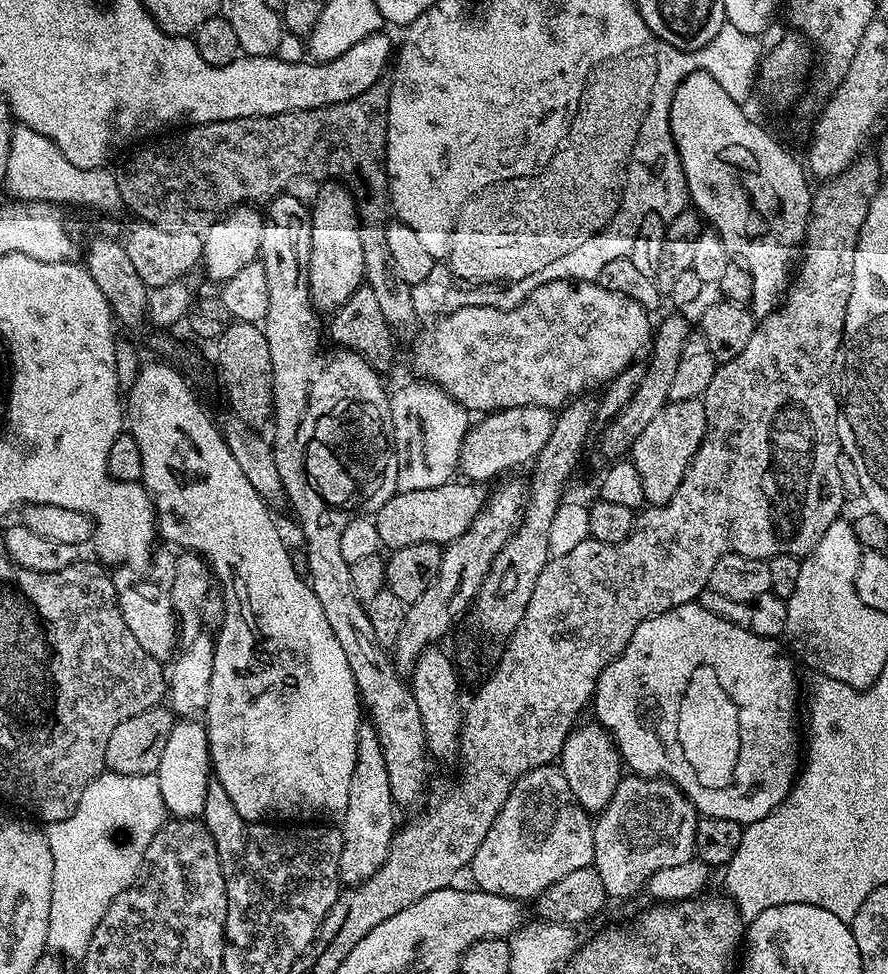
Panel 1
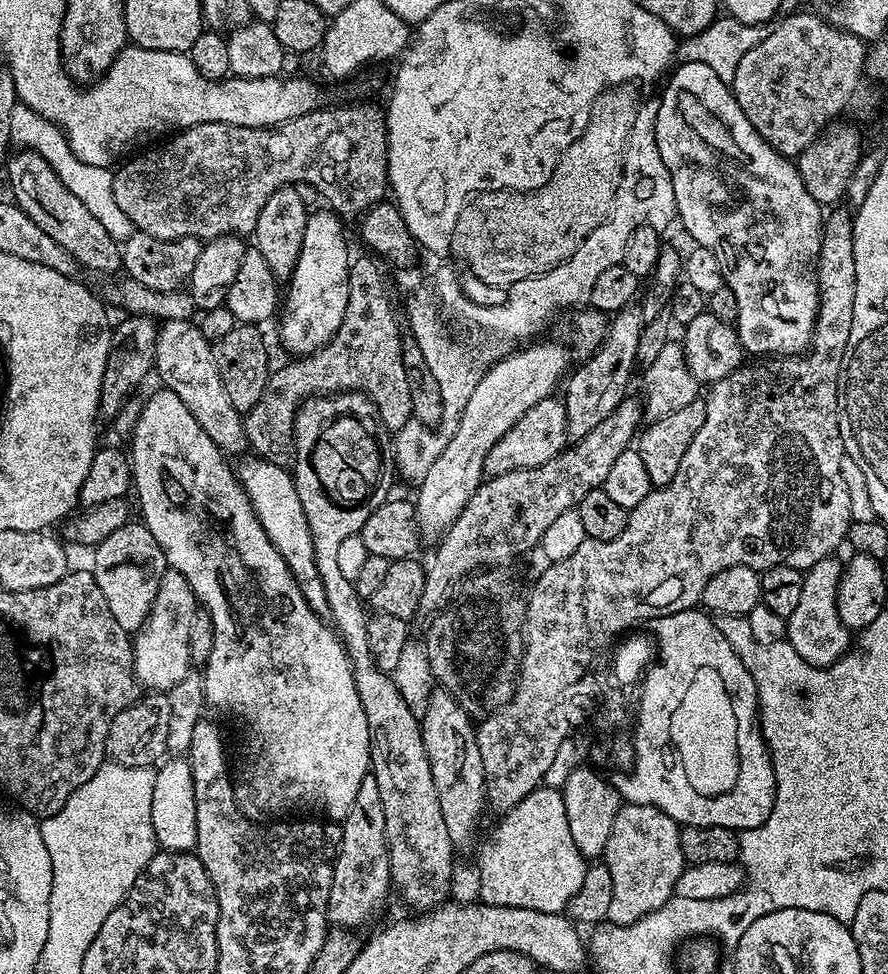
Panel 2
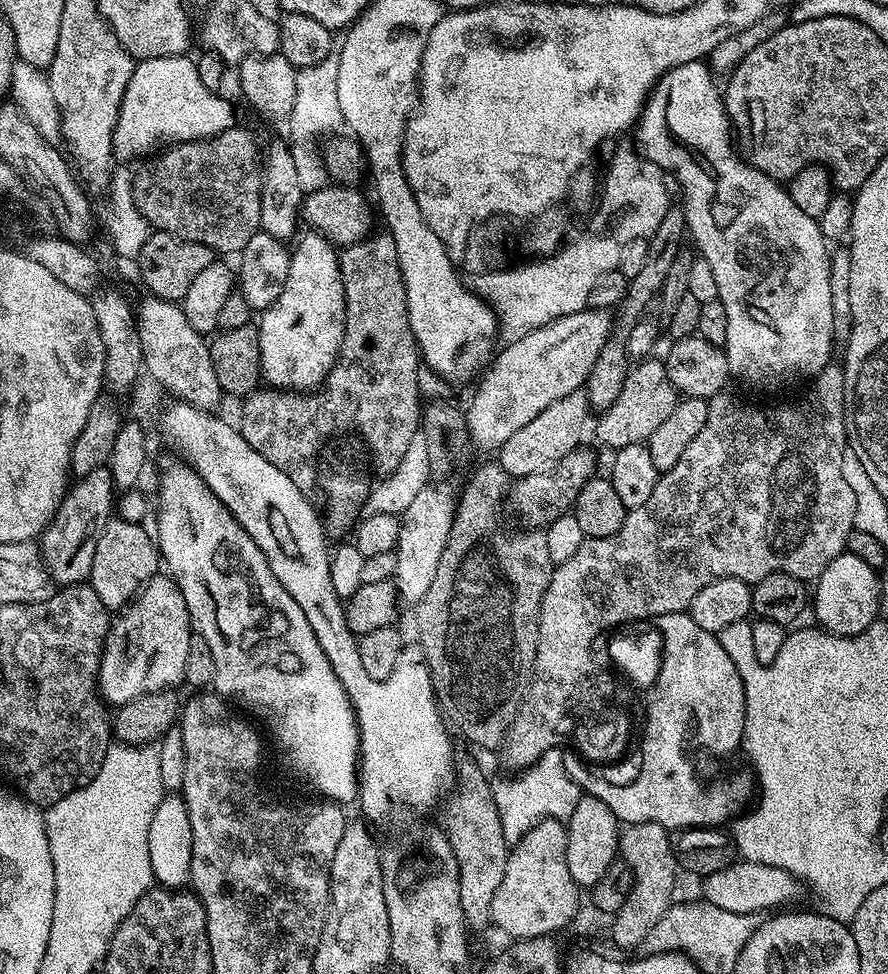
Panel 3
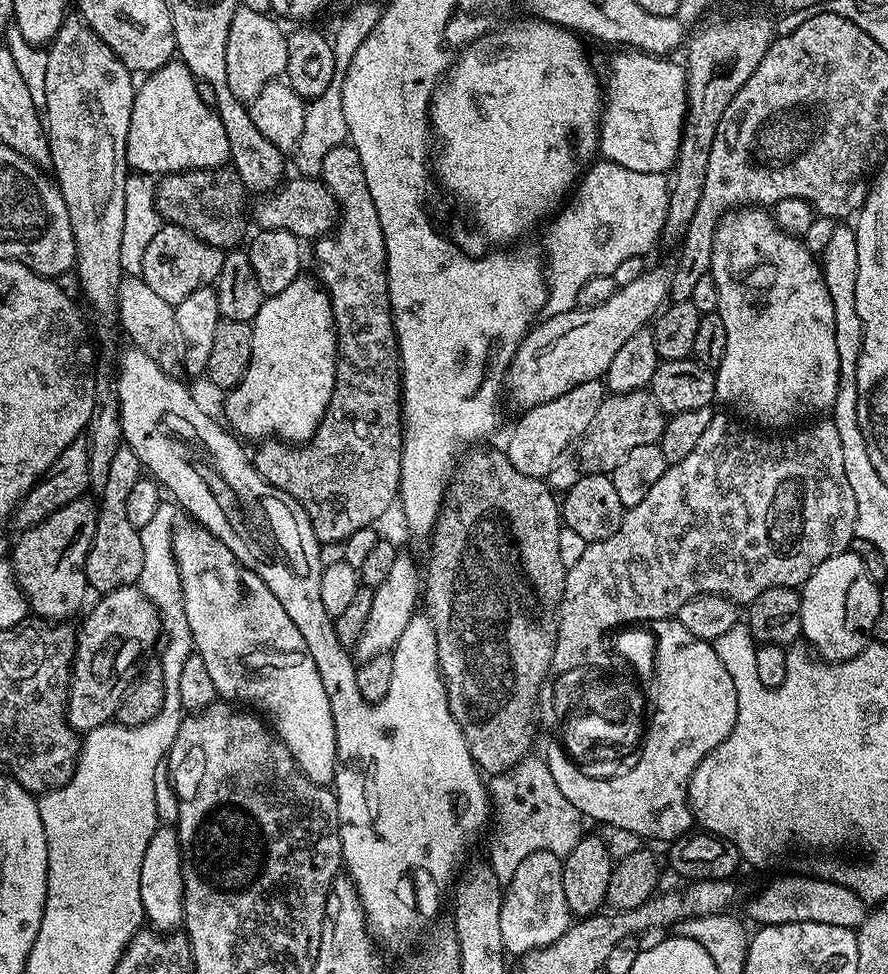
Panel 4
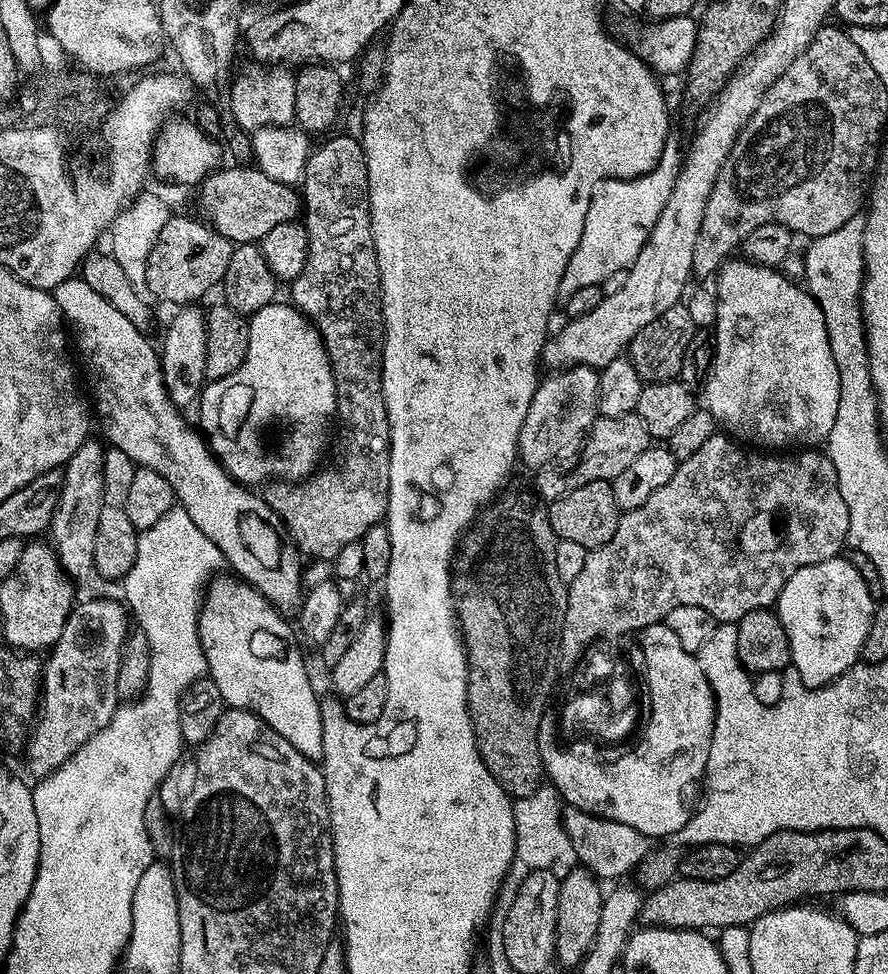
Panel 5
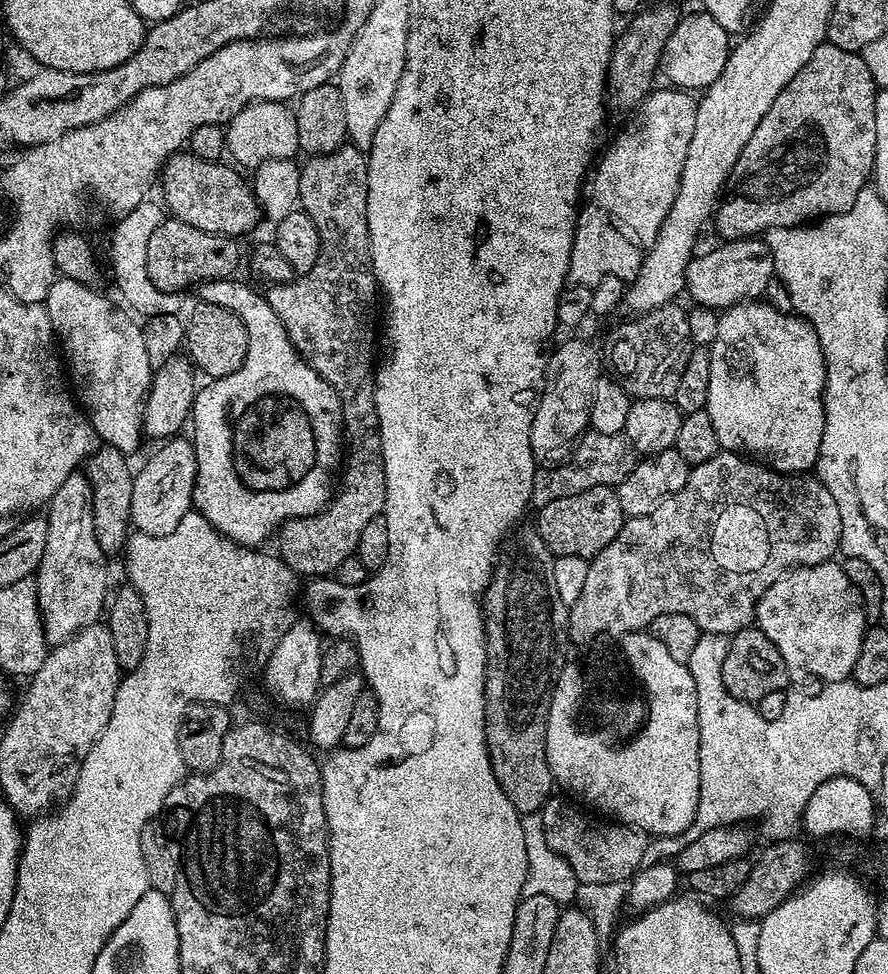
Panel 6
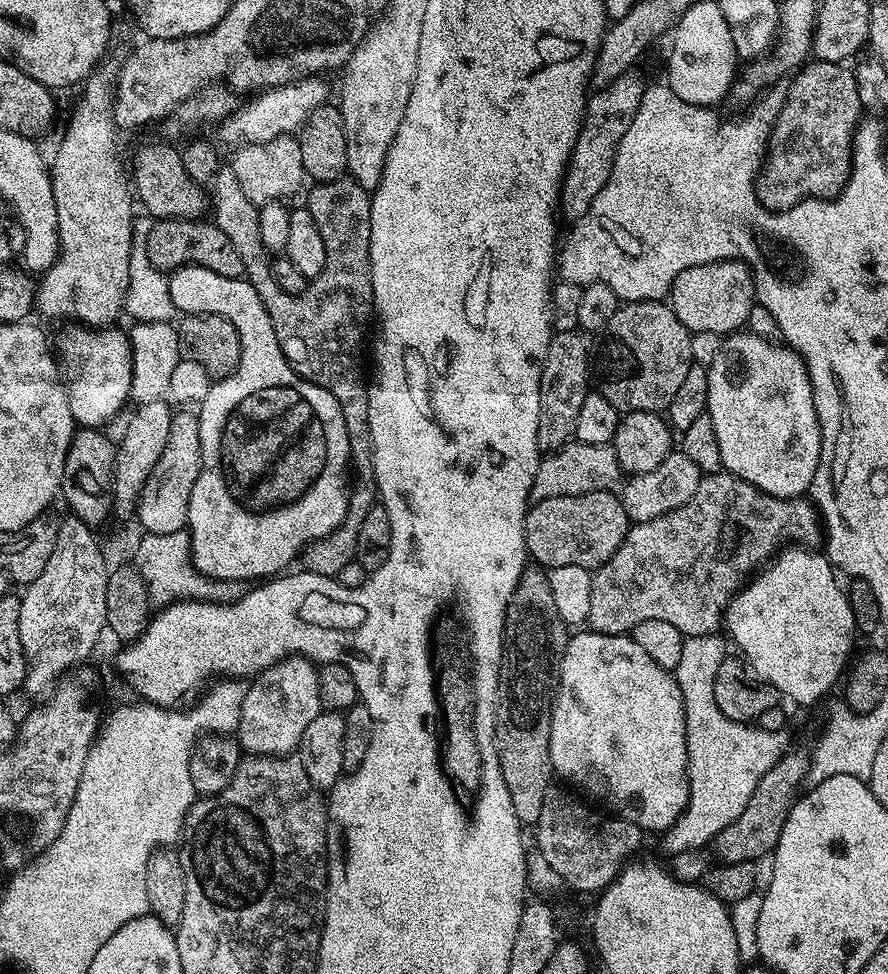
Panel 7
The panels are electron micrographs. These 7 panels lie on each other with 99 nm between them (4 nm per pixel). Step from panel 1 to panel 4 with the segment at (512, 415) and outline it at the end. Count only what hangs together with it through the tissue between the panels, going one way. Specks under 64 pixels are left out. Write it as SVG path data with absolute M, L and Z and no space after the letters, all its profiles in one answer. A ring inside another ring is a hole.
M603 379L587 380L566 394L558 394L558 398L550 398L550 402L542 402L542 406L521 411L520 421L512 428L508 436L506 451L514 470L522 470L527 476L547 477L557 467L560 455L568 447L575 445L587 432L590 422L594 422L594 414L598 414L598 406L602 406L606 395Z

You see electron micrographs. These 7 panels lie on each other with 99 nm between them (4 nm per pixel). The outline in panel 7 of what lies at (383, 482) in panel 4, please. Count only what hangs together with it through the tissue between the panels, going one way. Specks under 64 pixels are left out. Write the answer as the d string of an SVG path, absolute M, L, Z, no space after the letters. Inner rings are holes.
M221 166L210 183L210 216L230 238L234 250L238 250L238 258L242 258L243 279L258 290L258 298L262 298L262 306L266 306L266 314L270 314L270 322L274 326L274 335L278 338L278 346L282 346L282 354L286 362L302 378L322 386L338 402L342 410L342 418L346 422L346 434L352 445L351 463L354 472L360 477L355 477L348 497L346 518L340 526L334 529L329 536L309 544L302 553L302 564L307 571L322 574L333 578L339 577L340 571L354 563L356 547L358 546L358 526L362 526L362 518L374 507L378 500L376 482L372 474L372 439L370 438L370 406L368 405L368 385L366 372L364 376L364 335L368 332L368 319L374 316L372 303L372 259L370 258L370 210L372 201L367 189L362 187L357 180L341 178L339 180L326 180L315 185L316 189L309 194L306 207L320 224L322 242L326 242L326 266L322 274L311 277L301 293L287 293L283 285L277 280L273 272L273 261L270 253L262 246L262 234L258 234L258 218L260 217L258 205L250 202L246 194L242 194L242 182L234 174L231 166Z

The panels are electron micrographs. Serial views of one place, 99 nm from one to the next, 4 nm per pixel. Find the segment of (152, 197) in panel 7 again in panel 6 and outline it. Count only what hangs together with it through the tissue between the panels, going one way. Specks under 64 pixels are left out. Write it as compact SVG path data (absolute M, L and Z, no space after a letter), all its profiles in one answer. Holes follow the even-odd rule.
M188 150L174 153L164 163L162 200L167 211L177 220L190 226L198 226L198 230L206 230L210 234L241 238L240 236L246 235L259 220L262 220L260 203L256 200L251 183L247 179L244 181L239 176L241 173L231 163L224 163L203 160Z

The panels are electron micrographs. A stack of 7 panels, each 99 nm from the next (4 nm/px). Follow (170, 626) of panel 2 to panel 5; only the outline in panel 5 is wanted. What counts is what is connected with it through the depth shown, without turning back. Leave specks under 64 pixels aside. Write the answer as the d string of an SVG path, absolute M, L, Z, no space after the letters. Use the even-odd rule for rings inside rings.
M116 600L77 603L68 615L58 642L52 645L48 660L43 663L42 707L26 741L28 772L32 778L43 778L58 770L116 712L118 666L130 631L130 613Z

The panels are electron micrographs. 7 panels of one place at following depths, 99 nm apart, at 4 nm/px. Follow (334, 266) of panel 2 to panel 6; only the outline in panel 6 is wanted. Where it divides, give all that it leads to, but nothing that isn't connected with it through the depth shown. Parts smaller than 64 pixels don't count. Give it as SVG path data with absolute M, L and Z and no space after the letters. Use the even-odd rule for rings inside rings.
M229 278L227 280L210 280L206 284L199 285L199 299L205 304L217 304L226 306L234 314L242 318L246 326L246 334L250 334L250 346L246 350L246 362L234 374L226 374L222 378L208 382L201 387L196 394L196 401L192 404L192 415L190 417L190 439L196 448L196 485L192 491L192 503L195 511L200 512L223 536L228 537L233 543L239 544L249 550L255 549L263 540L273 539L274 533L281 524L287 520L296 520L300 516L312 516L315 512L321 512L328 505L328 501L334 495L334 477L338 472L338 465L342 460L342 437L344 431L344 411L340 408L340 399L336 391L326 383L318 373L312 369L312 365L301 356L292 339L288 337L286 326L274 314L270 307L261 307L261 312L247 312L244 309L244 284L240 278Z

